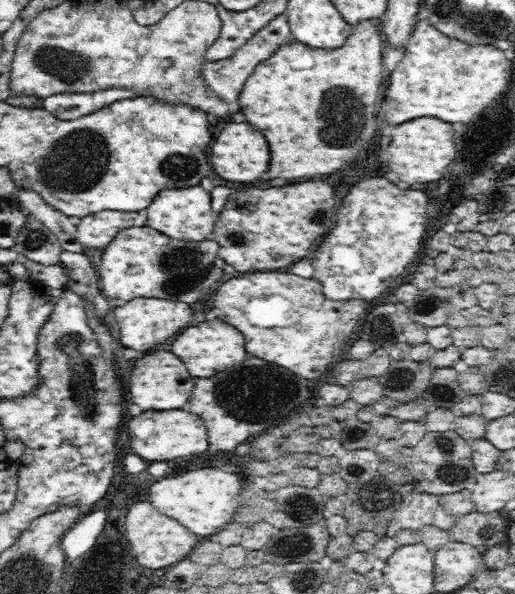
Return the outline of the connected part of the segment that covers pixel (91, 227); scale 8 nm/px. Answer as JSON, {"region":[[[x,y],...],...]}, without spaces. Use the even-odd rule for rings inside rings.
{"region":[[[103,210],[81,219],[77,223],[77,241],[84,247],[104,248],[124,228],[144,226],[146,212],[120,212]]]}

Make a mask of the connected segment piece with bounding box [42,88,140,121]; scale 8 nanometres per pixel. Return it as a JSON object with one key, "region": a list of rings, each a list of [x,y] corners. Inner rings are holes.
{"region":[[[124,88],[98,90],[88,94],[86,92],[60,93],[44,98],[42,107],[60,120],[76,120],[112,104],[112,100],[124,100],[134,96],[140,96],[140,94],[134,90],[124,90]]]}

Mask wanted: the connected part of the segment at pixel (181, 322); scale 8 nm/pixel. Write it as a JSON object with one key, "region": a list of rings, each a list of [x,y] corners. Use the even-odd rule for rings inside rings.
{"region":[[[134,298],[126,306],[116,308],[114,316],[120,322],[120,332],[122,332],[120,342],[126,348],[144,352],[166,342],[166,338],[172,338],[184,326],[188,326],[188,322],[192,320],[192,310],[184,302],[170,302],[170,300],[160,300],[160,298]]]}

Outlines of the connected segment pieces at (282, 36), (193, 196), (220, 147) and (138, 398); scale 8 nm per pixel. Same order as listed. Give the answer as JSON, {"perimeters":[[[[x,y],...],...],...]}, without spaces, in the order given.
{"perimeters":[[[[279,15],[270,20],[267,26],[264,26],[256,35],[248,39],[230,58],[224,58],[218,62],[206,61],[200,68],[201,76],[203,76],[205,85],[212,90],[218,98],[230,104],[230,102],[238,102],[242,86],[246,82],[246,78],[251,76],[252,72],[264,60],[271,58],[272,54],[286,42],[292,40],[290,26],[288,25],[287,16]]],[[[202,186],[160,190],[160,194],[148,206],[148,222],[152,228],[174,239],[204,240],[208,238],[208,234],[213,232],[214,220],[212,218],[216,218],[212,212],[210,200],[210,192],[206,192]]],[[[230,122],[224,126],[224,130],[218,134],[214,146],[212,146],[212,156],[210,162],[216,170],[216,174],[220,174],[224,180],[232,180],[232,182],[252,182],[256,180],[262,172],[268,170],[268,142],[264,140],[264,136],[260,134],[260,130],[256,130],[256,126],[248,124],[248,122]]],[[[156,352],[146,354],[134,364],[134,370],[130,374],[130,396],[132,402],[140,406],[140,410],[172,410],[182,408],[184,402],[188,402],[194,388],[194,380],[188,374],[186,366],[176,358],[172,352]]]]}

